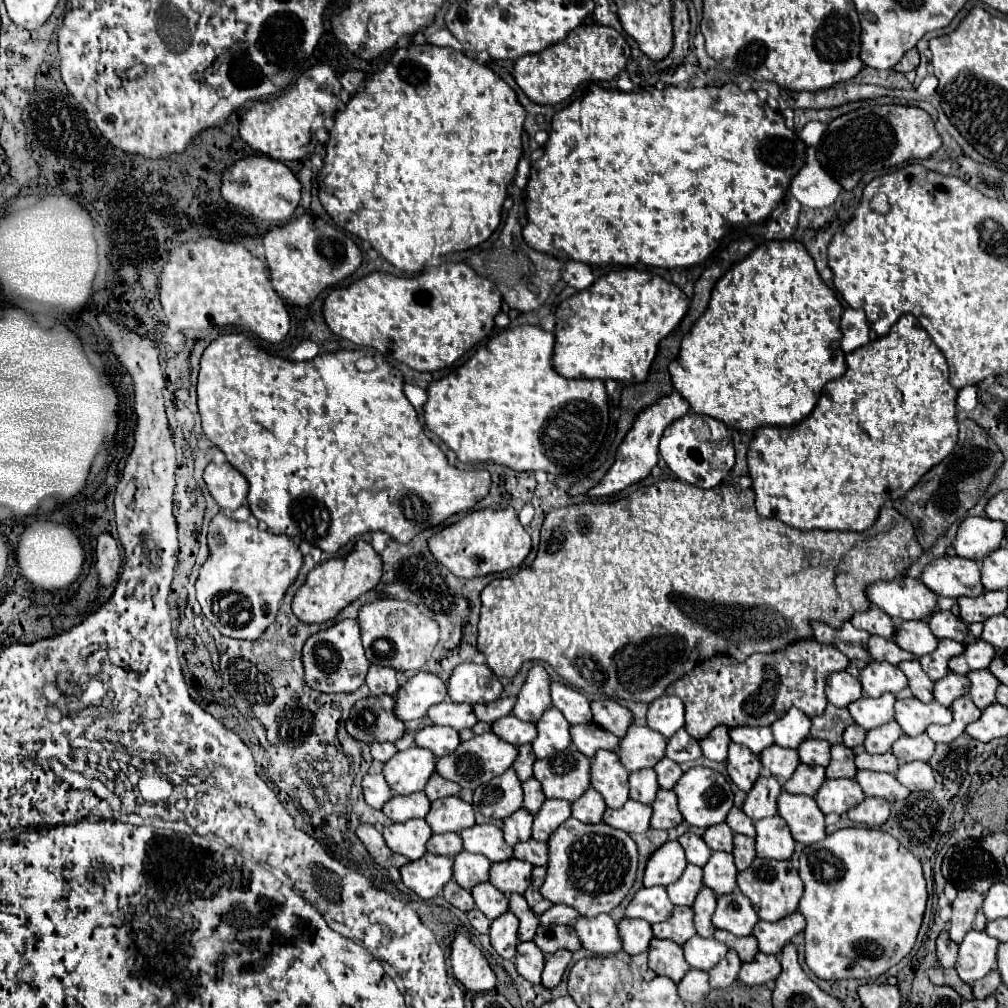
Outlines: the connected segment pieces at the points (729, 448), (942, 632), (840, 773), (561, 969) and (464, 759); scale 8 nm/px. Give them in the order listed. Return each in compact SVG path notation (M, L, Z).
M687 412L685 416L677 418L661 436L659 454L665 460L665 464L671 468L671 472L697 488L713 488L717 486L733 468L733 440L729 428L705 414Z
M943 610L931 614L929 628L937 638L951 638L957 642L963 642L967 634L967 624L957 616L953 616L951 612L943 612Z
M837 744L831 746L831 762L825 768L825 776L827 778L855 778L855 762L853 762L855 754L851 748Z
M557 950L553 954L547 954L545 956L545 968L541 974L541 984L545 988L553 988L555 984L559 984L569 962L571 962L571 952L567 952L567 950Z
M487 732L487 734L481 734L481 736L473 736L473 738L467 740L467 742L461 742L459 748L457 748L453 754L443 756L443 758L437 758L435 770L437 770L445 780L457 782L461 788L475 790L477 786L487 784L491 778L503 774L503 770L511 768L511 762L515 762L515 754L517 754L517 748L515 748L515 746L503 742L503 740L497 738L493 732Z

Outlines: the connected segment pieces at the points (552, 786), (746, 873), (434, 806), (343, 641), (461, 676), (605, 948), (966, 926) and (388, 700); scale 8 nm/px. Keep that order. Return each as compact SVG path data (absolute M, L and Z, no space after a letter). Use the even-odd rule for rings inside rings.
M575 746L535 760L533 776L541 782L545 798L575 802L589 788L589 758L583 758Z
M755 858L751 866L737 874L737 888L751 900L759 920L777 922L785 914L795 912L801 896L803 896L803 882L797 870L787 860L771 860L771 858Z
M447 796L431 802L431 810L427 812L425 822L433 834L459 832L475 824L475 812L473 806L463 802L459 796Z
M339 620L337 624L309 636L301 650L301 662L303 662L303 670L305 670L303 678L307 686L311 690L325 692L325 694L355 692L365 682L365 674L371 664L363 654L357 620Z
M459 664L453 668L447 680L447 696L453 702L491 702L499 698L503 686L497 676L485 664Z
M597 914L593 918L579 916L573 924L581 946L593 954L615 954L621 952L615 922L609 914Z
M959 890L957 898L951 902L951 922L949 922L949 938L953 942L961 942L963 934L969 930L985 930L987 918L981 910L983 896L975 890Z
M367 696L367 698L361 698L353 708L351 708L351 714L349 714L349 720L345 724L347 732L361 740L361 742L395 742L403 732L403 722L399 722L393 714L391 714L391 706L395 706L395 698L393 696Z

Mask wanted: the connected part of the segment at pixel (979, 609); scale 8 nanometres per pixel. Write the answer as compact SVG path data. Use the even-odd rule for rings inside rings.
M999 590L999 592L983 592L977 598L961 596L957 600L957 604L959 604L961 618L967 624L985 622L985 618L1003 614L1003 610L1007 608L1007 592L1005 590Z

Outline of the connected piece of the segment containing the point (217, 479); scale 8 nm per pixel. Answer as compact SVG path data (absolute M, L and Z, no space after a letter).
M209 462L203 472L203 480L207 484L209 494L215 498L215 502L223 510L235 510L245 504L247 492L249 492L249 482L229 462L225 462L221 466Z

